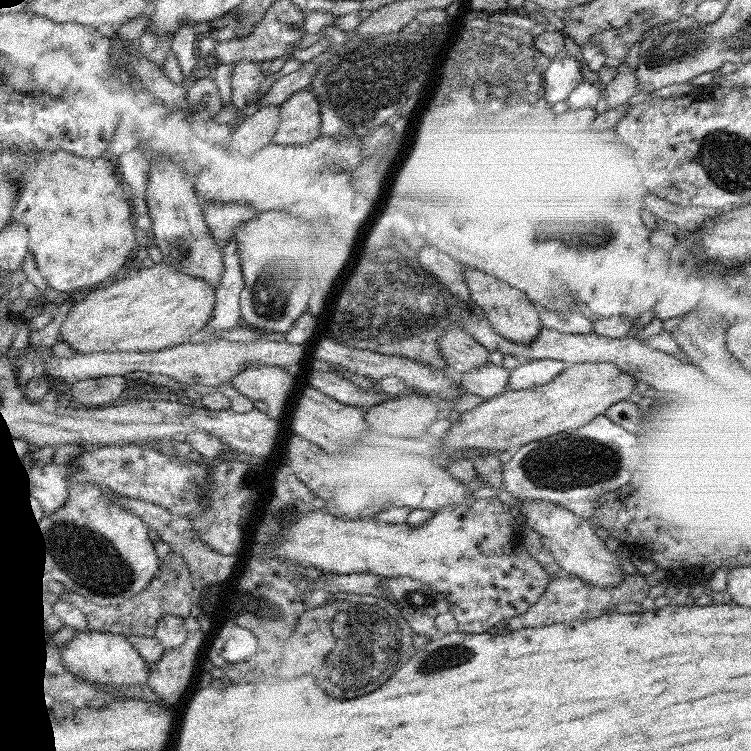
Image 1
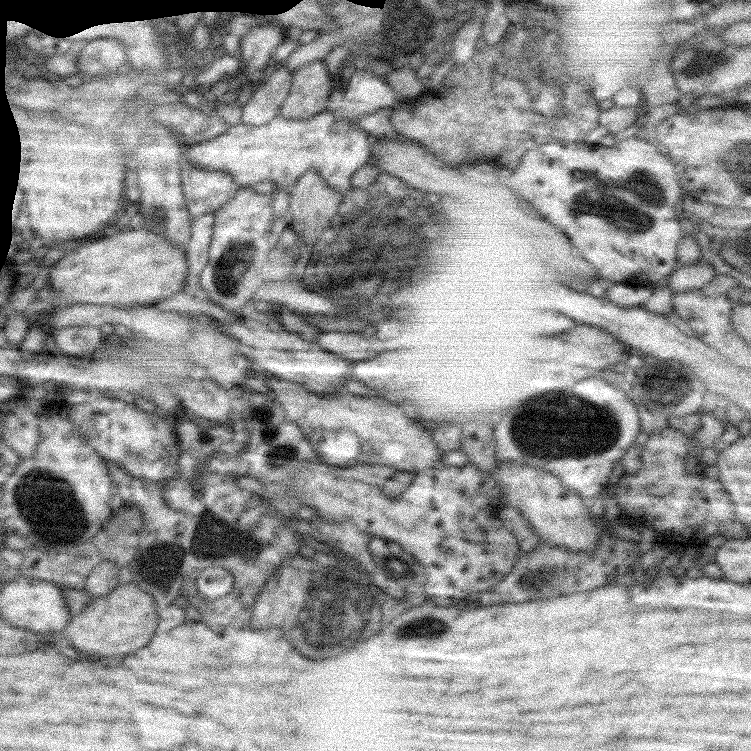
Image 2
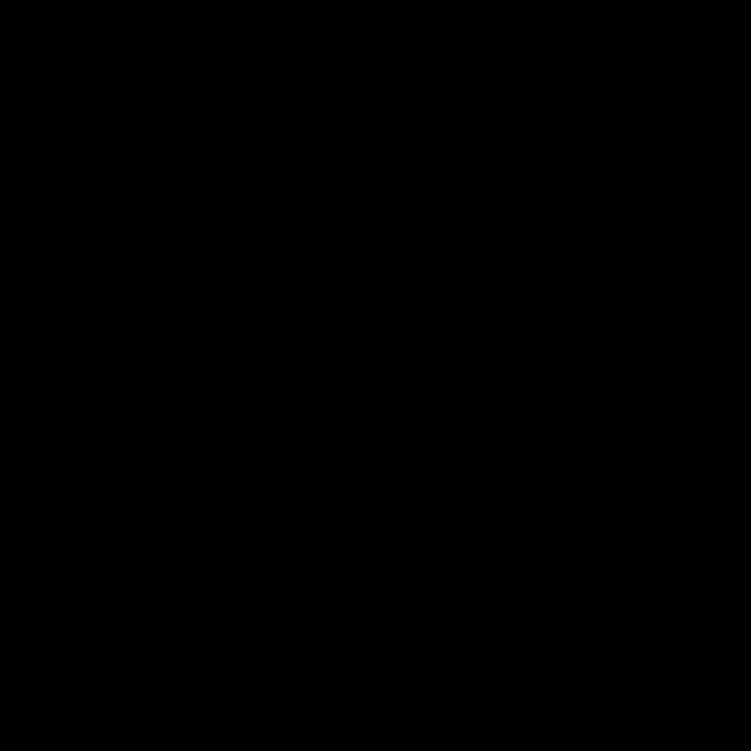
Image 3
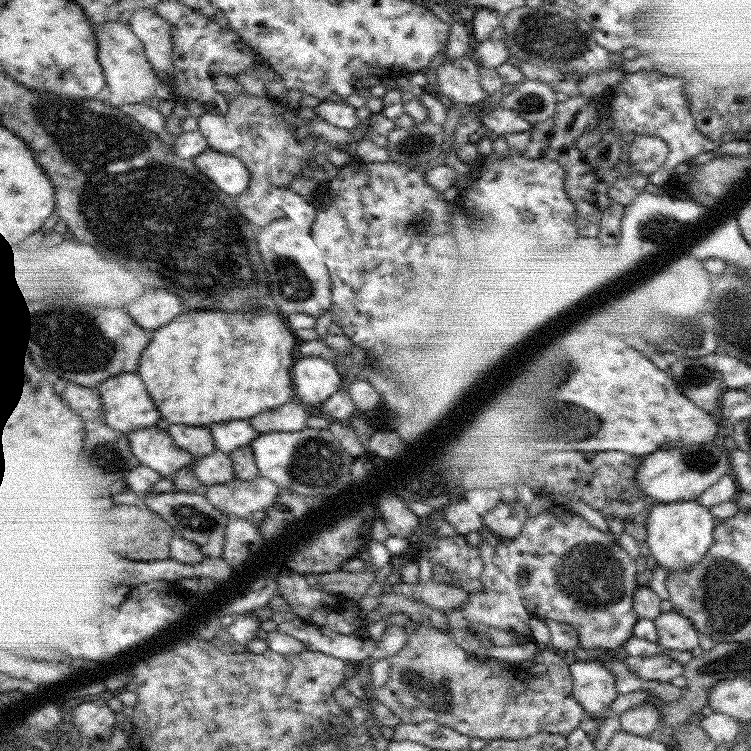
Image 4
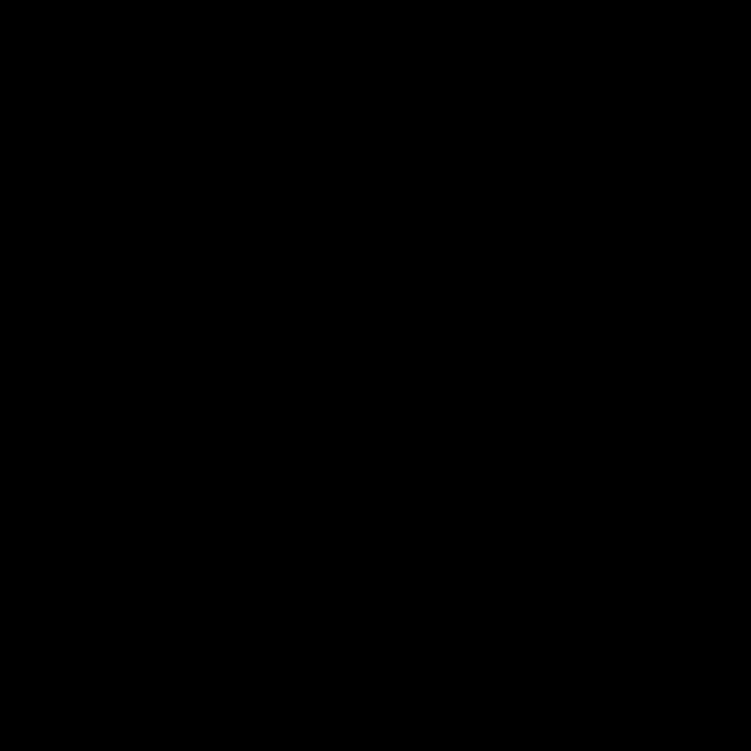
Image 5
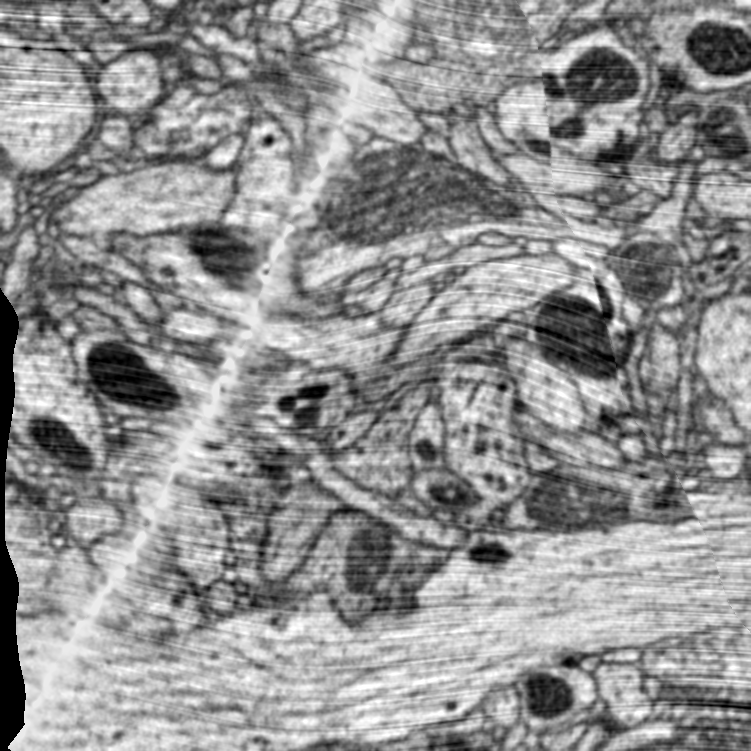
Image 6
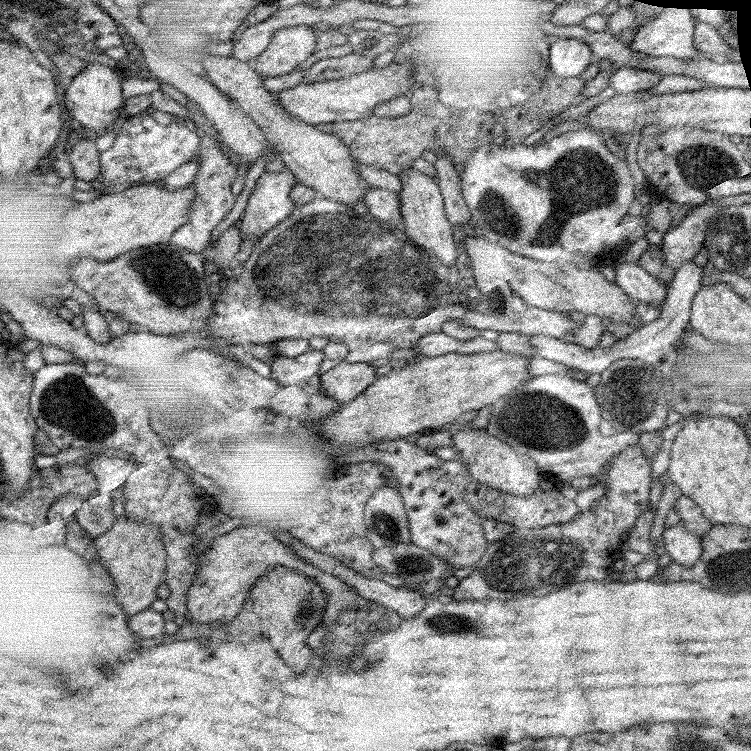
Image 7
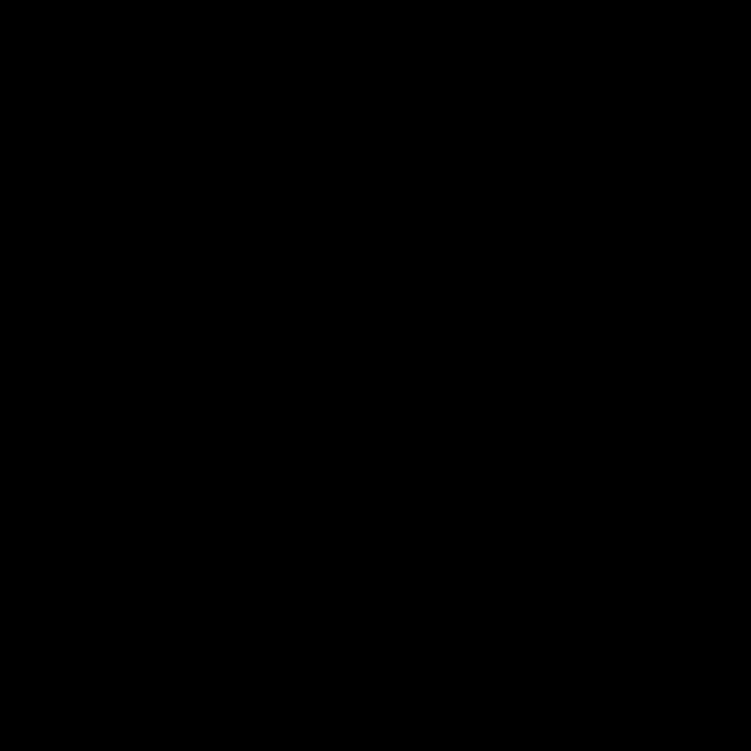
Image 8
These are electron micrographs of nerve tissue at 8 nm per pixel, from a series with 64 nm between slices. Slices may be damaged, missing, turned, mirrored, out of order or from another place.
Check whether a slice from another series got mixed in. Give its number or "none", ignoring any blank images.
4

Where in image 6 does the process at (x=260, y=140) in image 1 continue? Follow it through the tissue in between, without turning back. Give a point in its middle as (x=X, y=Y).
(x=287, y=4)

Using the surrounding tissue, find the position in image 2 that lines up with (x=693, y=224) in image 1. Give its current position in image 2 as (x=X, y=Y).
(x=723, y=223)

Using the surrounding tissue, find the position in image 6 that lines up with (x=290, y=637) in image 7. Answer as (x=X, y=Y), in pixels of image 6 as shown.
(x=350, y=597)

